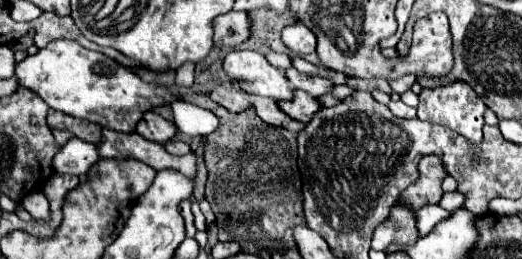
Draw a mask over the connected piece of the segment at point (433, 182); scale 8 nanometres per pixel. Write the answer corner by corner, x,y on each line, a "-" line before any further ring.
435,155
423,157
419,163
419,181
411,187
407,187
401,193
401,201
409,201
413,209
421,209
423,205
429,203
439,203
443,191
441,191
441,181
445,177
443,165

